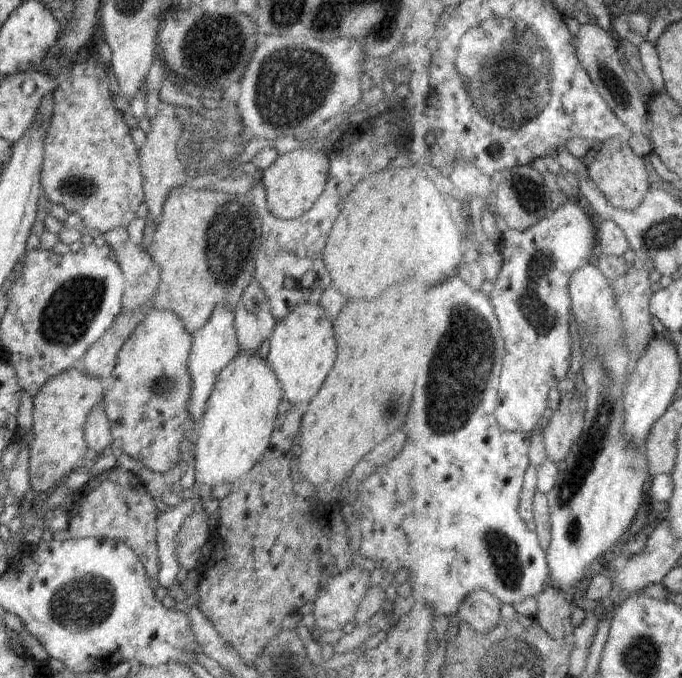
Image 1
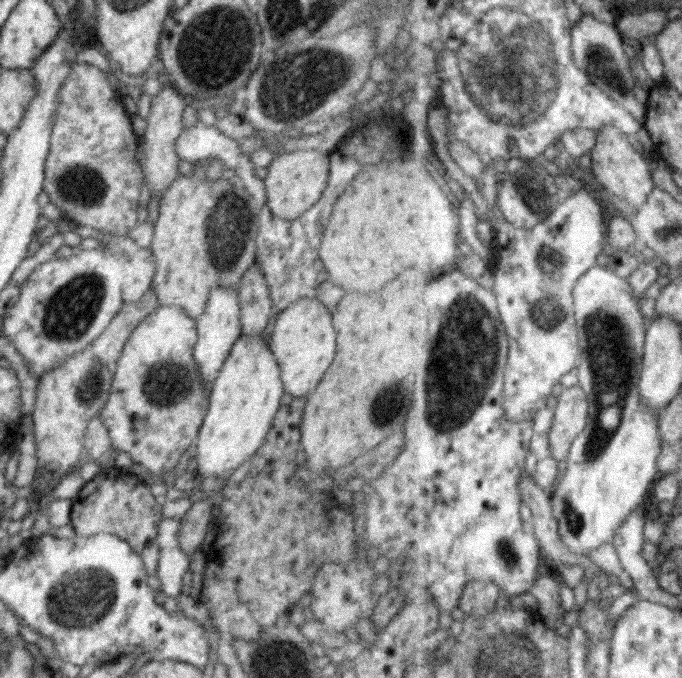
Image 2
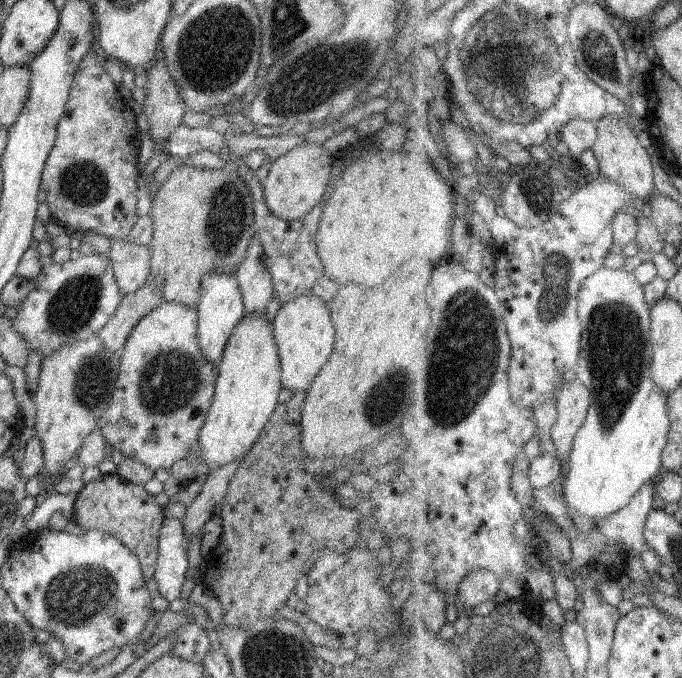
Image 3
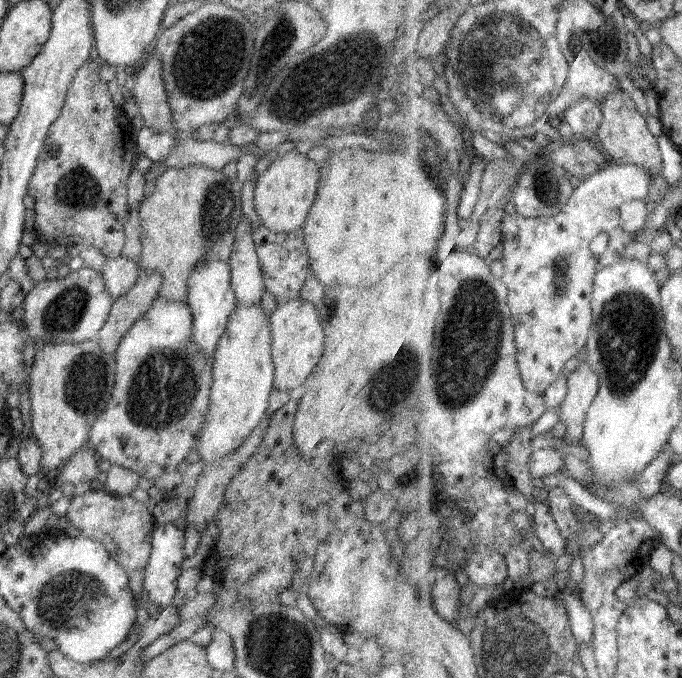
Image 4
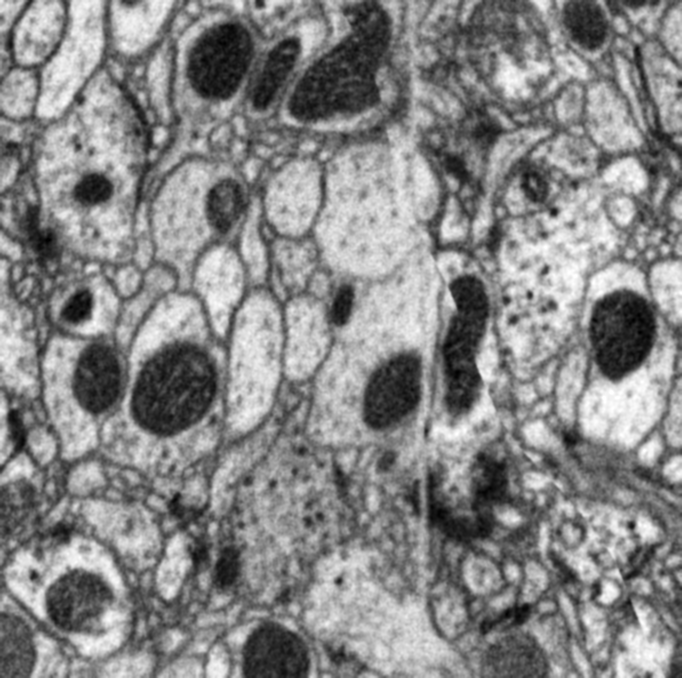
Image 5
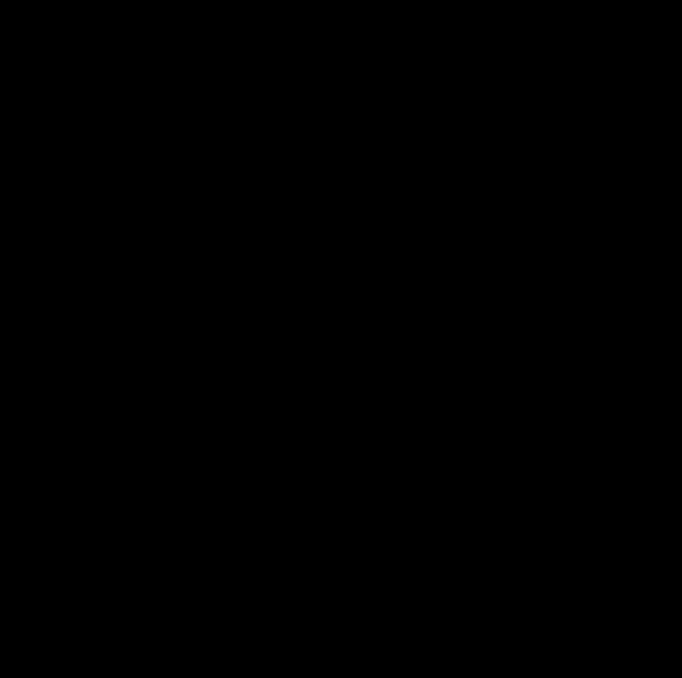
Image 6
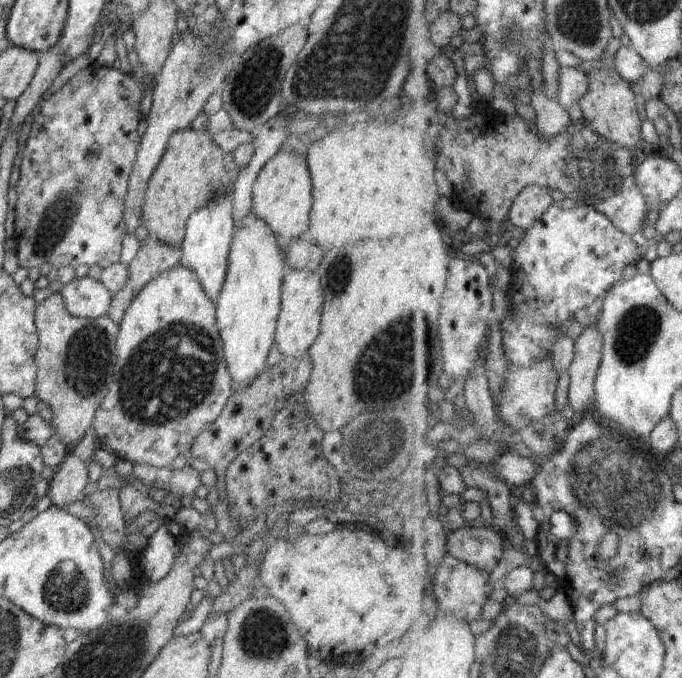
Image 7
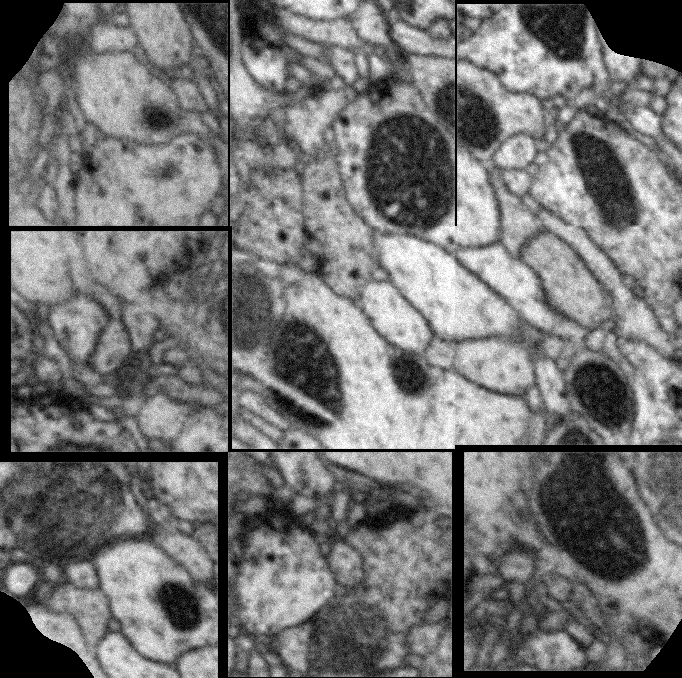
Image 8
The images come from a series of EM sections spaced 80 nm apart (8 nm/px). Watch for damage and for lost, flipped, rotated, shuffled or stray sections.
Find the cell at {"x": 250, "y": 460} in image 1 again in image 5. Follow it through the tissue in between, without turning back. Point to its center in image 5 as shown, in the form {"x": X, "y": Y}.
{"x": 255, "y": 344}

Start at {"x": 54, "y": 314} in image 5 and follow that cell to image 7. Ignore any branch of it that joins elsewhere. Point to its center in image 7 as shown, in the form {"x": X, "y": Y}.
{"x": 84, "y": 297}

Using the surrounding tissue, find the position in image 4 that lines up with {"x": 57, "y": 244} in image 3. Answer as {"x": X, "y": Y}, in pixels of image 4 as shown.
{"x": 50, "y": 253}

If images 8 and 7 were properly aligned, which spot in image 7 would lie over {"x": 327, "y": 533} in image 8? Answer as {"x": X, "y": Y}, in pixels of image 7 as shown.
{"x": 511, "y": 242}

